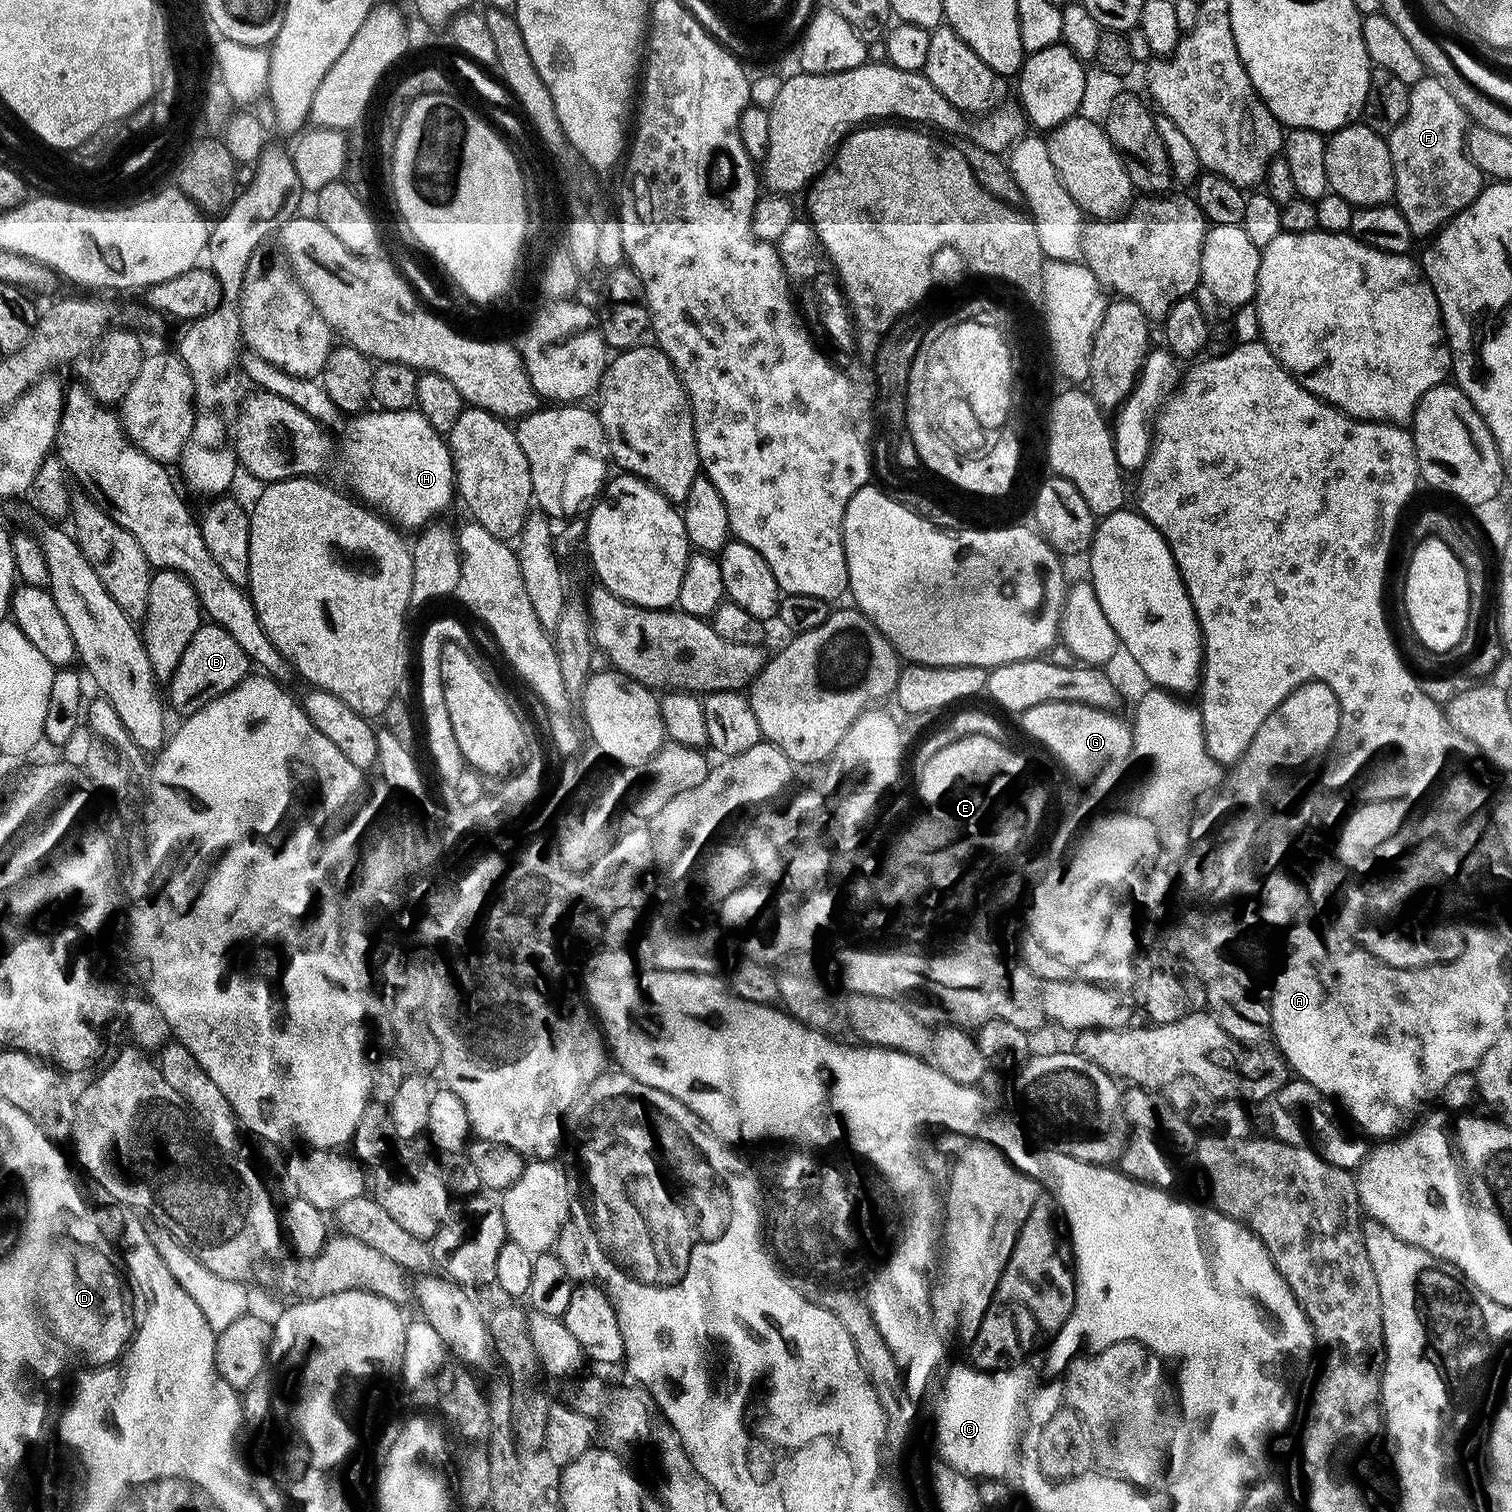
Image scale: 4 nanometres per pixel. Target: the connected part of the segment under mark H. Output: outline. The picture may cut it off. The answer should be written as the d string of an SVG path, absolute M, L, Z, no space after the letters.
M418 410L372 411L353 415L349 419L352 421L349 422L348 429L344 432L344 460L352 467L351 491L365 505L383 513L393 525L401 529L420 530L433 518L439 517L439 512L444 512L451 506L452 498L454 500L454 493L457 491L449 441L436 432L434 426L430 426L430 422L426 422L426 418Z

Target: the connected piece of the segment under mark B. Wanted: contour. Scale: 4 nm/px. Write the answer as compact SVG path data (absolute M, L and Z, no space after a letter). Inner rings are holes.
M204 622L190 638L189 645L178 660L177 668L166 681L167 703L170 708L172 703L177 717L193 716L199 708L214 702L214 698L234 690L234 686L238 686L238 682L242 682L249 672L250 661L242 646L238 646L238 642L234 642L234 638L226 634L226 630L214 623Z

